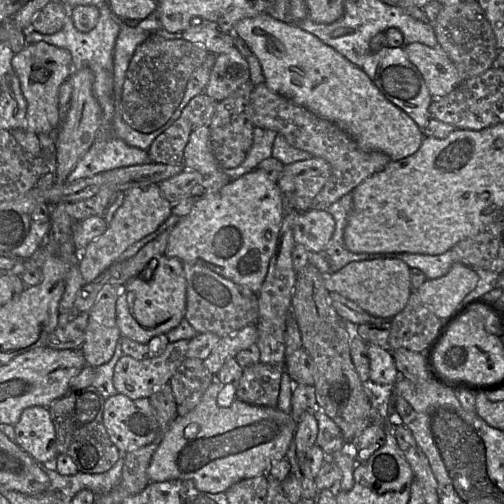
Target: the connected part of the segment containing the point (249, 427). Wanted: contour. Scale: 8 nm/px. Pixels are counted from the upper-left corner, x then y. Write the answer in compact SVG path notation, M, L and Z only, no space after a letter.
M215 379L196 407L184 416L178 415L172 422L151 458L147 471L150 482L187 480L198 490L215 494L225 492L240 480L267 475L274 462L286 458L301 416L316 408L313 385L294 384L289 412L283 412L277 407L250 405L237 397L229 406L222 407L217 403L217 396L224 386Z

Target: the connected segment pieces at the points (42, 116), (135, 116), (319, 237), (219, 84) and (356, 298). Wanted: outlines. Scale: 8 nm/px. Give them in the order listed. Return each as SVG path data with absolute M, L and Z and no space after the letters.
M40 41L28 44L25 49L15 54L12 66L28 104L26 130L36 135L53 133L60 127L59 89L74 72L72 54L67 49Z
M153 33L135 50L122 91L122 117L133 130L149 134L163 127L179 107L193 72L202 66L208 51L201 45L185 39L165 39Z
M309 210L297 216L293 234L296 244L303 245L310 253L324 252L334 234L335 220L326 210Z
M232 47L217 56L205 94L220 102L249 80L250 68L246 57Z
M396 258L354 261L336 273L326 275L325 287L355 302L372 317L392 319L399 314L412 292L411 268Z

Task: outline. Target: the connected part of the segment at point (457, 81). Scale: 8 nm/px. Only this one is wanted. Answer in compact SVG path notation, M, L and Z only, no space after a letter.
M415 42L403 47L434 99L448 95L464 81L454 62L439 46L429 47Z

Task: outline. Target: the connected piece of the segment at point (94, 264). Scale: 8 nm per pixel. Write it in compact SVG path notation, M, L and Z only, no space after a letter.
M159 184L138 185L128 189L124 202L105 232L80 252L79 271L85 283L93 281L109 268L130 246L156 231L172 214L172 204L162 195Z

